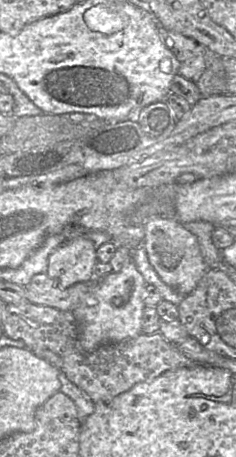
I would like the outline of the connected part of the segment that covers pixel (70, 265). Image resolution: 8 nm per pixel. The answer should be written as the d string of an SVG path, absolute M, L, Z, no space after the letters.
M84 238L62 244L49 256L47 276L61 288L90 281L98 262L96 250L93 242Z

